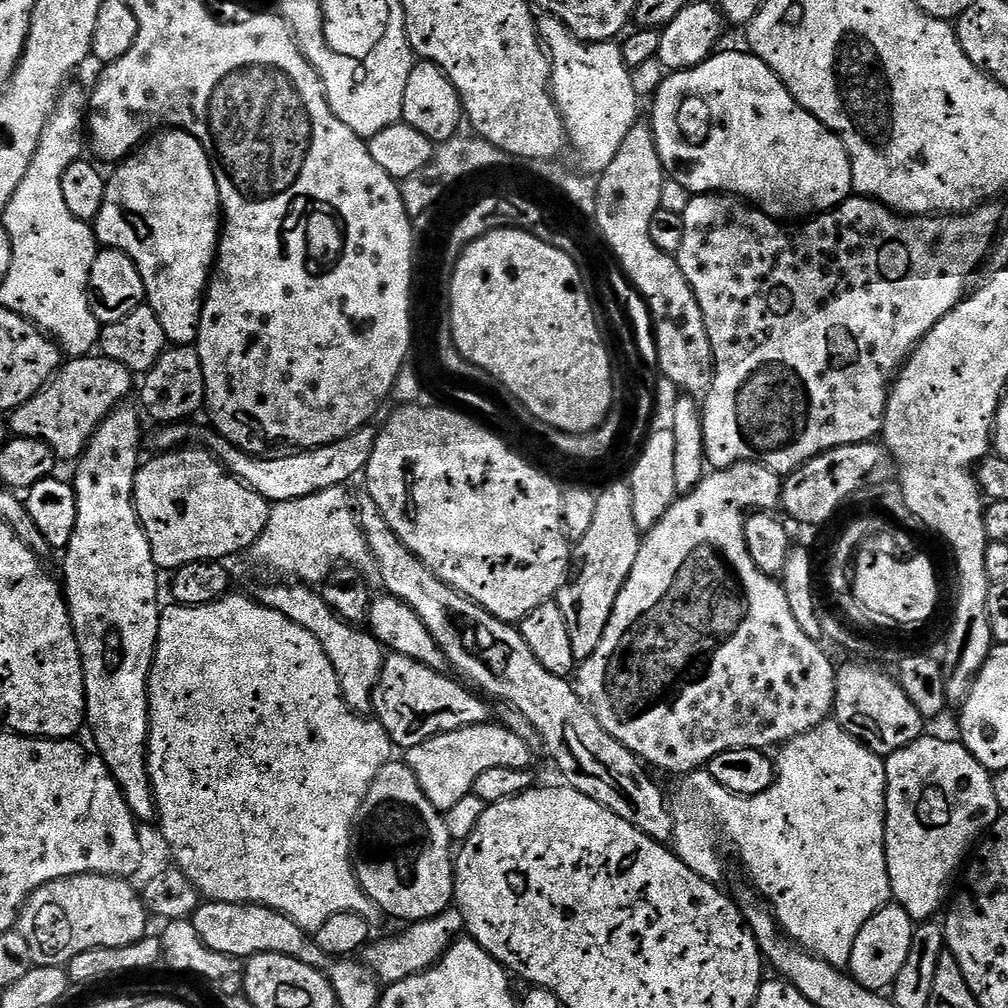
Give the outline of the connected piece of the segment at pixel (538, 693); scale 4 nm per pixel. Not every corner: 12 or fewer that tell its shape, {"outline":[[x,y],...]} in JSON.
{"outline":[[371,496],[383,591],[449,665],[526,714],[571,787],[652,840],[674,812],[519,627],[435,576]]}

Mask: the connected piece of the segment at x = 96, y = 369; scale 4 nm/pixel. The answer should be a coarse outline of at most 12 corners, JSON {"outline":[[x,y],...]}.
{"outline":[[103,354],[69,359],[10,414],[16,436],[79,461],[133,395]]}

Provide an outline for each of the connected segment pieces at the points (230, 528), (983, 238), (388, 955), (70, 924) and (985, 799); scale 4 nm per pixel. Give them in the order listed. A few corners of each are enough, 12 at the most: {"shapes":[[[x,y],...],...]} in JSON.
{"shapes":[[[207,447],[153,455],[132,501],[160,570],[247,553],[273,507]],[[696,194],[705,461],[883,433],[1004,212]],[[459,910],[363,949],[385,985],[437,964],[465,931]],[[67,876],[30,894],[33,965],[64,968],[149,935],[139,891]],[[955,739],[884,760],[892,900],[913,922],[949,899],[1002,815]]]}

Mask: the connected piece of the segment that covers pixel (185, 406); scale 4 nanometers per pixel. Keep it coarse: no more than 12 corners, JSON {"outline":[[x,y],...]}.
{"outline":[[169,346],[143,373],[139,407],[157,425],[205,407],[202,358]]}

